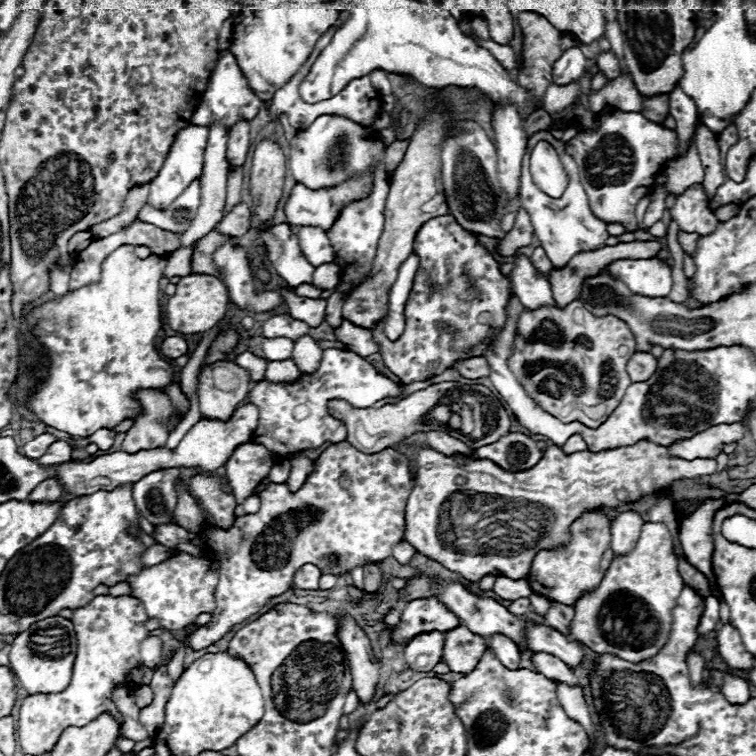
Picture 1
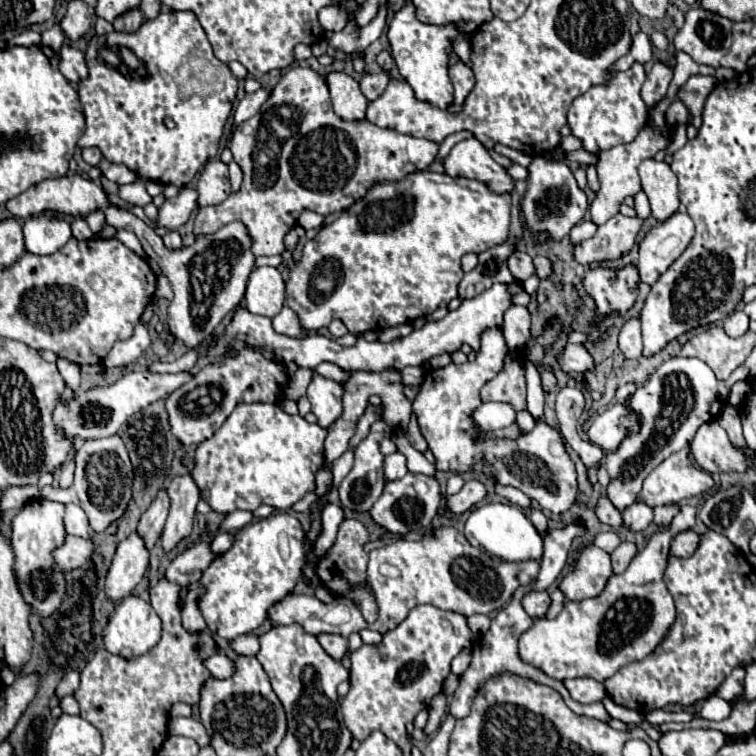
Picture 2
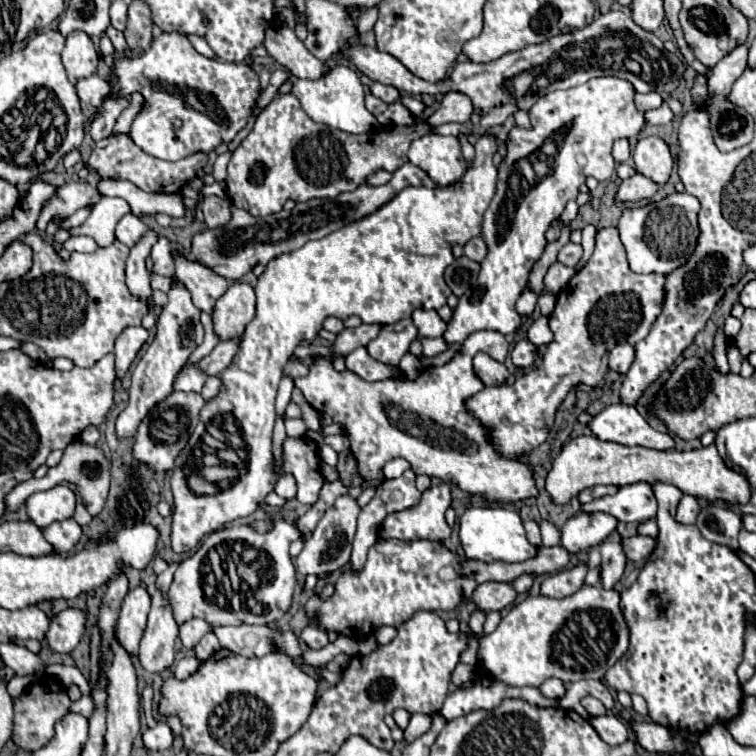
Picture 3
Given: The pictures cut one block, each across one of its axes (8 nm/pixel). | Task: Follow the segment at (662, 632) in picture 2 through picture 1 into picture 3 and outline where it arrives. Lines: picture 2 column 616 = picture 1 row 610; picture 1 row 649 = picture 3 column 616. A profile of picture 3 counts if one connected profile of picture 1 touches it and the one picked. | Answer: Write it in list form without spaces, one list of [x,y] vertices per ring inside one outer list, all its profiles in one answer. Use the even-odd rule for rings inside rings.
[[[582,586],[576,594],[556,600],[548,596],[528,596],[516,604],[498,624],[498,628],[480,640],[478,662],[490,674],[510,686],[540,686],[548,678],[578,682],[584,678],[602,680],[606,670],[614,666],[628,650],[630,630],[620,608],[618,590],[602,590],[602,586]]]

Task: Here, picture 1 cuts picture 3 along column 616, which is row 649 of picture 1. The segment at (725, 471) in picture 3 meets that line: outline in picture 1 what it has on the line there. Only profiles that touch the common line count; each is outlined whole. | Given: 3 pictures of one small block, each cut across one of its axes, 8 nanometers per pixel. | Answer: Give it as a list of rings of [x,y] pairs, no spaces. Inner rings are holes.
[[[458,626],[446,632],[442,662],[448,664],[452,672],[470,674],[486,652],[486,638],[470,632],[466,626]]]

